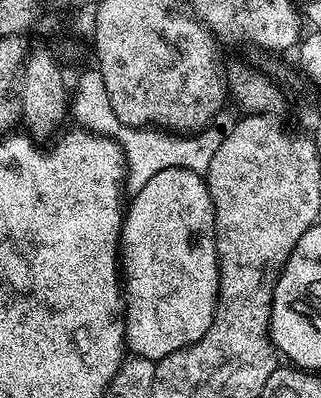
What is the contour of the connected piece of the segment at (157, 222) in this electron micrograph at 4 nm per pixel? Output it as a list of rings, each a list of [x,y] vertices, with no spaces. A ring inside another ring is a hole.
[[[161,169],[161,173],[153,173],[149,181],[138,184],[135,196],[130,196],[123,216],[123,238],[121,240],[121,275],[125,280],[125,318],[127,321],[127,347],[130,354],[140,355],[146,359],[156,361],[169,357],[169,353],[177,353],[181,349],[191,347],[213,325],[215,306],[219,296],[219,254],[215,248],[215,210],[213,201],[209,197],[207,180],[200,172],[189,169]]]

